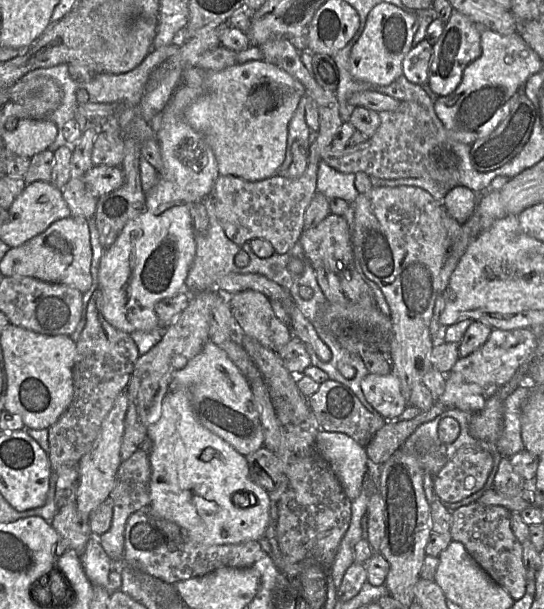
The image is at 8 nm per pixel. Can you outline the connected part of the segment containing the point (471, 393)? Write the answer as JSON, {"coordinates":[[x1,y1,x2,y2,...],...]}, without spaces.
{"coordinates":[[452,371,445,375,445,390,435,402,471,413,483,409,486,398,477,384,465,381,460,374]]}

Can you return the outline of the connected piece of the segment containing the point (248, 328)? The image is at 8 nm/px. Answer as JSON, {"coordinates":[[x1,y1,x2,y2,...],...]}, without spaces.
{"coordinates":[[245,290,229,297,231,313,242,334,278,352,293,337,293,332,275,315,270,299,263,293]]}

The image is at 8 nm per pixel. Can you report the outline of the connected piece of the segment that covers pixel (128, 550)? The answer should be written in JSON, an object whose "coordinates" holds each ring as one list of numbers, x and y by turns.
{"coordinates":[[150,506,133,513,126,524,124,553,126,564,170,584,200,577,225,566,250,567,260,559,261,555,262,548,256,540,238,544,200,544,191,539,177,524,155,515]]}

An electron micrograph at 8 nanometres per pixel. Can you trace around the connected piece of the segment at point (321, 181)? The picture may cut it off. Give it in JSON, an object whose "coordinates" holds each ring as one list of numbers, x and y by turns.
{"coordinates":[[320,161,317,178,317,191,328,199,341,198,354,203,359,192,355,187,354,173,342,173]]}

